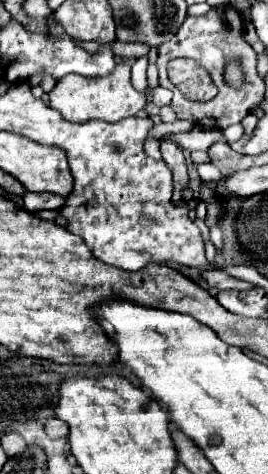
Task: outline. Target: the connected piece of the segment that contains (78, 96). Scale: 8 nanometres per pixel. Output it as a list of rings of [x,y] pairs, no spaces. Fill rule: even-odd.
[[[123,62],[117,64],[111,74],[99,78],[83,78],[77,74],[63,76],[49,92],[49,100],[51,108],[59,110],[61,116],[71,122],[87,122],[93,118],[105,122],[119,122],[123,118],[135,116],[145,106],[145,96],[137,92],[131,84],[131,66]]]

